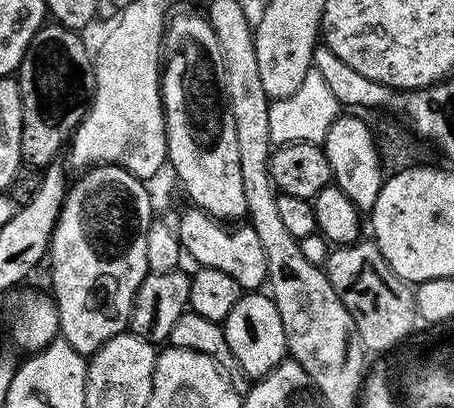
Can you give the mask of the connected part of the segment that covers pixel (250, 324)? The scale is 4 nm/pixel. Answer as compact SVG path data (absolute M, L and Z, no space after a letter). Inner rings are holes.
M243 292L242 298L236 303L236 307L232 307L232 311L228 311L225 321L221 322L221 327L224 331L224 339L228 339L228 351L232 351L238 366L251 379L266 377L287 356L284 323L280 323L280 311L276 311L274 298L265 292Z

